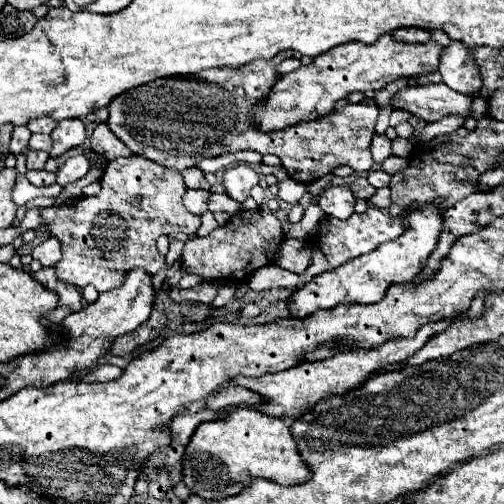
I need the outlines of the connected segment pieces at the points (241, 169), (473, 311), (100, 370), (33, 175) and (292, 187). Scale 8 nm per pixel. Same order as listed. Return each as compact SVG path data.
M240 164L226 170L222 184L228 196L232 196L236 202L244 202L250 196L252 186L258 184L258 174L250 166Z
M478 292L470 304L470 310L468 310L468 320L478 320L482 316L482 310L484 310L484 300L486 300L486 292Z
M98 366L94 370L90 370L86 376L84 376L84 382L110 382L110 380L116 380L122 376L122 370L118 366Z
M28 170L26 172L26 178L34 186L50 186L50 184L56 182L56 176L50 174L50 172L46 172L46 170Z
M286 178L283 181L278 182L278 197L288 203L297 203L304 196L306 192L306 186L292 180L292 178Z

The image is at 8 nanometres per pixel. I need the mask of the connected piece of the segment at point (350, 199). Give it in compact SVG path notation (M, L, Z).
M330 186L322 192L322 198L318 196L318 206L324 210L324 214L340 220L352 216L354 204L356 198L348 186Z

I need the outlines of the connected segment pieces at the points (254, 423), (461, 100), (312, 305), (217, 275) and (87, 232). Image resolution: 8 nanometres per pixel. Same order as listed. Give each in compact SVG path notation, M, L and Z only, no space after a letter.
M232 406L224 420L200 424L184 456L184 484L188 490L204 500L224 500L240 494L252 478L274 480L282 486L294 486L310 478L290 426L282 418L246 406Z
M412 84L398 90L392 100L392 108L408 110L424 122L436 122L448 114L468 116L472 98L460 92L452 92L446 84Z
M424 206L422 210L410 210L406 214L408 230L388 242L380 248L358 256L356 260L348 260L348 264L342 264L336 268L336 272L322 272L320 276L312 278L308 284L298 288L288 302L288 310L292 318L306 318L316 310L330 310L338 304L376 304L384 298L386 290L392 284L406 284L424 268L428 256L432 254L432 248L436 248L436 236L440 234L440 210L436 206Z
M240 210L222 228L216 228L206 238L186 240L182 250L182 268L202 276L208 284L222 288L230 282L246 282L258 268L274 264L276 252L284 242L284 230L278 216L270 210Z
M130 156L108 162L102 174L102 190L96 196L80 196L64 202L62 206L40 210L42 226L46 226L50 236L58 238L62 244L62 258L54 266L56 278L76 288L92 284L98 292L108 292L122 286L124 276L134 268L144 268L150 276L156 276L158 270L164 266L164 256L158 252L156 240L160 236L194 234L202 224L200 217L188 212L182 203L184 192L186 184L178 170L154 164L144 156Z

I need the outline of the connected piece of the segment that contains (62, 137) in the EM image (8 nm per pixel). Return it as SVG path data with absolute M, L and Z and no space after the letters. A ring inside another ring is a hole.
M62 120L56 124L54 132L52 132L52 150L48 152L50 158L58 158L60 154L68 152L70 148L82 146L86 140L86 128L82 124L82 120Z

